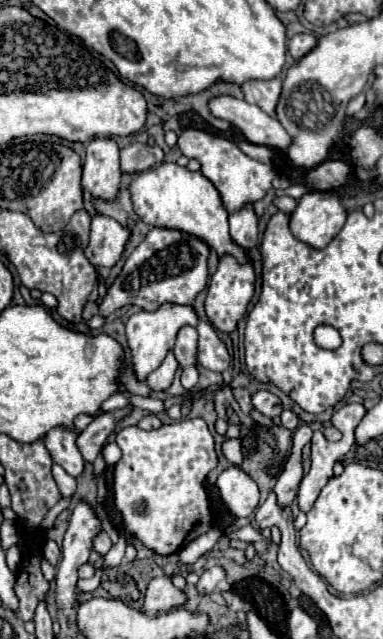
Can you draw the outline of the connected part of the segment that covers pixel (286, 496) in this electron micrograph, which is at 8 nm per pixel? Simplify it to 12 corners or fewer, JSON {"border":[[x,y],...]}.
{"border":[[293,442],[291,456],[275,484],[279,504],[289,506],[303,480],[305,442]]}

